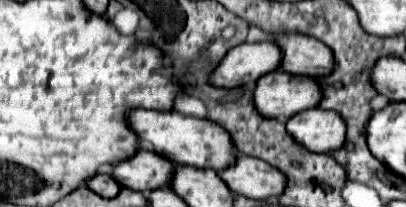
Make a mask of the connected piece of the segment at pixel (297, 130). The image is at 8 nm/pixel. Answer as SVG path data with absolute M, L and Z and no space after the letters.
M322 108L304 110L292 116L286 122L286 130L294 138L294 142L316 154L340 148L346 136L344 120L338 114Z

